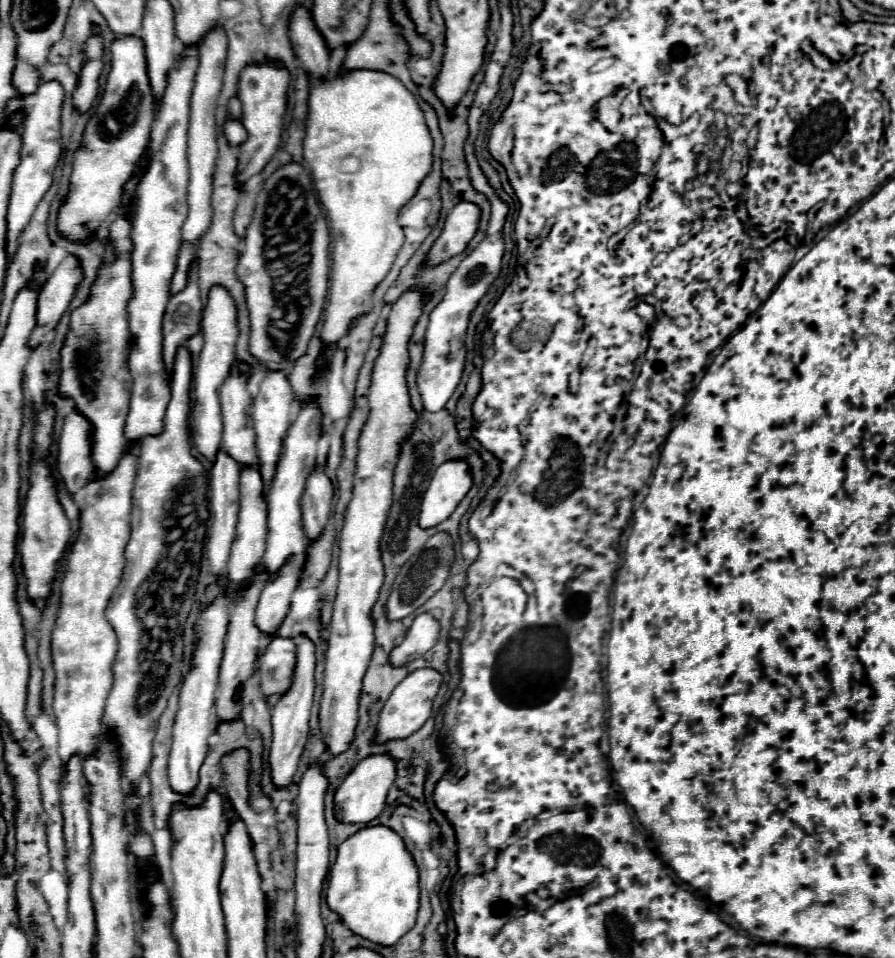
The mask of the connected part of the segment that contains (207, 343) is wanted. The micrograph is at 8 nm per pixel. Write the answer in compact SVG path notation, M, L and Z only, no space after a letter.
M212 285L208 303L202 311L202 335L204 335L204 349L200 353L200 361L194 373L194 405L192 405L192 439L198 451L208 459L214 461L216 451L220 449L222 437L222 417L220 417L220 397L218 387L226 379L234 359L236 359L236 339L238 339L238 313L236 303L226 287Z

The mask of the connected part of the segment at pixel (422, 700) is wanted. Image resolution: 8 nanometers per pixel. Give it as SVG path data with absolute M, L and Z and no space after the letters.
M430 667L416 669L404 681L400 681L400 685L392 691L392 695L388 697L388 701L380 713L380 725L378 725L378 735L376 735L376 737L380 737L380 743L386 739L404 739L404 737L412 735L414 731L418 731L432 713L432 701L434 701L440 685L442 685L442 675Z

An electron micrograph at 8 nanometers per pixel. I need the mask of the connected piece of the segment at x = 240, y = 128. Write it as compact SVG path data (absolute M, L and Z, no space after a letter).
M230 115L230 117L226 119L226 123L224 123L224 135L226 135L226 141L228 141L232 147L242 145L242 143L246 141L246 137L248 137L242 121L240 121L238 117L232 117L232 115Z

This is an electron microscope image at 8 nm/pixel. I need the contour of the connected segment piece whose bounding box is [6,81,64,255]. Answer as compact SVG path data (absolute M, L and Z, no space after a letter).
M42 81L40 87L26 99L26 121L22 127L22 149L20 165L14 171L12 195L8 205L8 255L16 251L16 241L26 223L30 221L38 201L44 197L52 185L52 171L60 159L62 141L60 141L60 115L64 103L64 89L58 81Z

